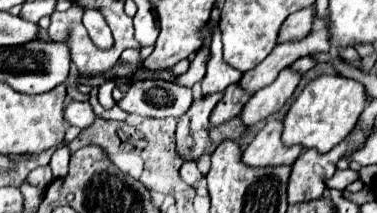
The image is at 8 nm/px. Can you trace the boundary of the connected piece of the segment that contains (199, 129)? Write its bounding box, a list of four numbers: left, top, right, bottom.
[176,94,222,162]

